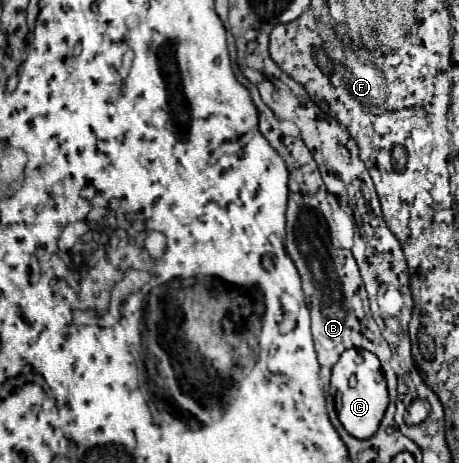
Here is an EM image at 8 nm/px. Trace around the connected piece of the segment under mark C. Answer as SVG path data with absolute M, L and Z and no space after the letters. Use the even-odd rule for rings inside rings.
M347 349L333 367L331 395L335 395L335 399L337 399L337 409L339 409L337 413L339 413L339 421L343 423L345 431L359 439L371 437L375 433L375 429L379 427L379 421L389 403L387 383L385 383L379 359L371 351L365 351L365 349ZM351 375L357 377L355 387L349 385Z

